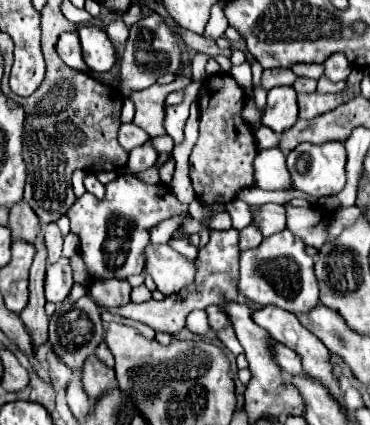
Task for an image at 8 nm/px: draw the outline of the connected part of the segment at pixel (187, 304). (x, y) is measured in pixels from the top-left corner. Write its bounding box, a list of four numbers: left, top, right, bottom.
[114,228,260,336]

